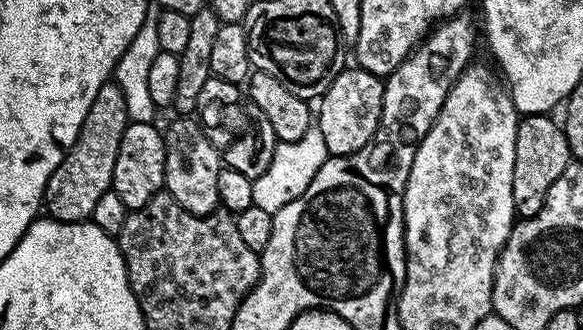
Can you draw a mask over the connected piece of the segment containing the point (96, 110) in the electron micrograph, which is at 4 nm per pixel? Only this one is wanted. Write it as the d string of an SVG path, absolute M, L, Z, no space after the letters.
M109 80L105 86L98 88L98 96L94 96L94 104L90 104L86 120L82 120L76 143L70 147L62 164L54 168L46 184L42 206L47 217L56 218L60 222L91 219L94 204L102 196L102 192L112 188L114 160L118 160L118 144L122 144L122 132L126 132L129 121L126 100L115 81Z

